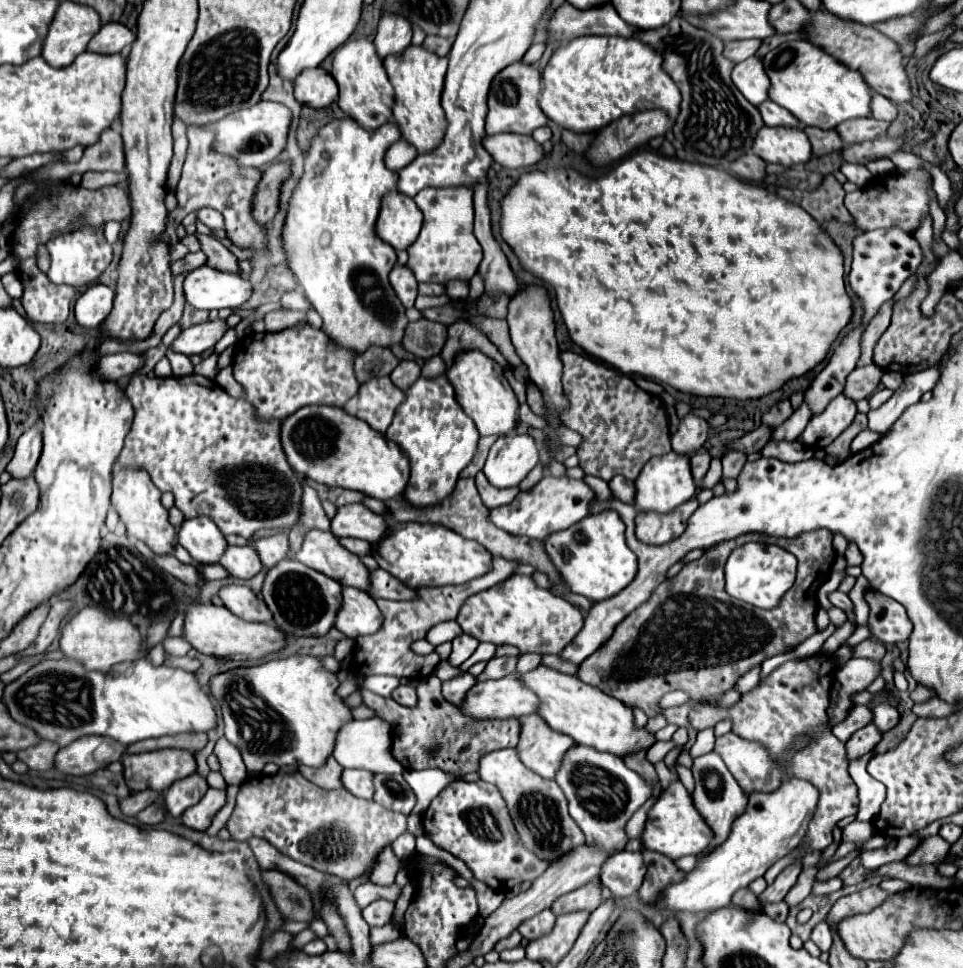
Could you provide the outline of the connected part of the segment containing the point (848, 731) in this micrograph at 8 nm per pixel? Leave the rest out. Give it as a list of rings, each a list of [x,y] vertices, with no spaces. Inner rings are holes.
[[[855,706],[855,708],[849,710],[847,718],[833,728],[833,734],[841,742],[847,742],[849,736],[853,736],[859,728],[863,728],[863,724],[869,724],[871,722],[871,716],[873,716],[873,712],[871,712],[869,706]]]

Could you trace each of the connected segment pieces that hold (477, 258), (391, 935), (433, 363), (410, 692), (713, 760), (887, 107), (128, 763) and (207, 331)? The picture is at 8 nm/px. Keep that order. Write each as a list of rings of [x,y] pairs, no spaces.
[[[425,188],[415,196],[415,204],[423,212],[423,228],[417,240],[407,248],[407,266],[415,270],[417,282],[447,284],[449,280],[471,280],[481,264],[481,246],[473,236],[473,192],[459,188]]]
[[[385,924],[381,928],[371,928],[371,944],[385,944],[385,942],[391,942],[391,940],[397,940],[399,938],[399,932],[391,926],[391,924]]]
[[[433,356],[431,360],[427,360],[427,362],[425,362],[421,376],[431,380],[431,378],[437,378],[437,376],[445,374],[445,370],[447,370],[447,366],[445,366],[445,362],[441,360],[441,356]]]
[[[409,684],[397,686],[397,688],[393,690],[391,698],[393,698],[395,702],[399,702],[401,706],[415,706],[415,704],[417,704],[417,692],[415,692],[415,686],[409,686]]]
[[[715,752],[695,758],[691,772],[693,772],[695,784],[697,784],[695,792],[693,792],[693,804],[701,812],[703,820],[707,820],[707,826],[711,830],[715,830],[715,844],[711,844],[711,848],[717,848],[719,844],[723,844],[723,840],[727,840],[735,818],[745,812],[747,796],[741,790],[741,786],[735,782],[735,778],[731,776],[731,772],[727,770],[727,766],[719,758],[719,754],[715,754]]]
[[[873,92],[871,94],[871,116],[875,120],[885,120],[885,122],[893,122],[897,118],[897,106],[887,100],[885,96]]]
[[[155,750],[141,754],[125,754],[121,758],[123,776],[133,792],[151,788],[167,790],[175,780],[187,778],[197,770],[195,758],[187,750]]]
[[[211,320],[211,322],[205,322],[205,324],[197,324],[197,326],[191,326],[187,330],[183,330],[177,340],[171,344],[171,348],[175,352],[181,352],[185,356],[191,356],[191,354],[201,354],[209,348],[213,348],[221,338],[223,334],[229,330],[227,322],[225,320]]]

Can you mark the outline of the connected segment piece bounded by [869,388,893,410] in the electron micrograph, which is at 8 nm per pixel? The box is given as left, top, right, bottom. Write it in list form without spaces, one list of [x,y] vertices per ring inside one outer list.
[[[881,388],[881,390],[877,390],[871,398],[869,398],[869,406],[871,406],[871,410],[875,410],[875,408],[879,408],[881,404],[885,404],[889,398],[893,396],[893,392],[891,390],[887,390],[887,388]]]

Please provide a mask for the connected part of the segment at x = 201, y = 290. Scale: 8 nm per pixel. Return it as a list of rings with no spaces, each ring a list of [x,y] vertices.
[[[203,266],[185,276],[183,292],[185,300],[197,310],[235,310],[249,300],[251,282],[241,274]]]

